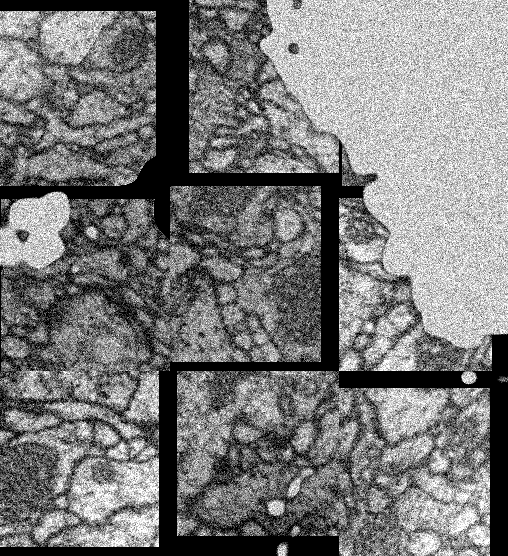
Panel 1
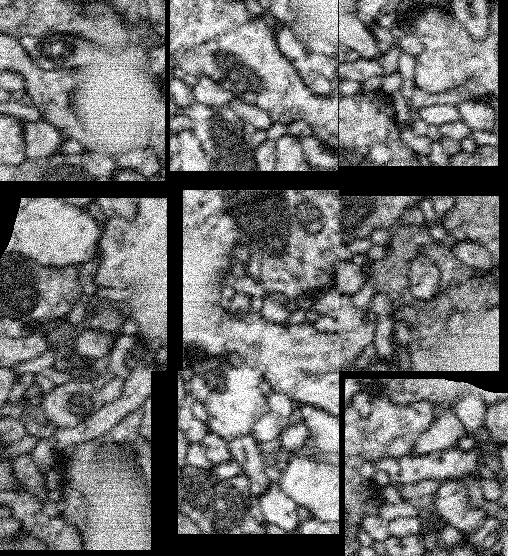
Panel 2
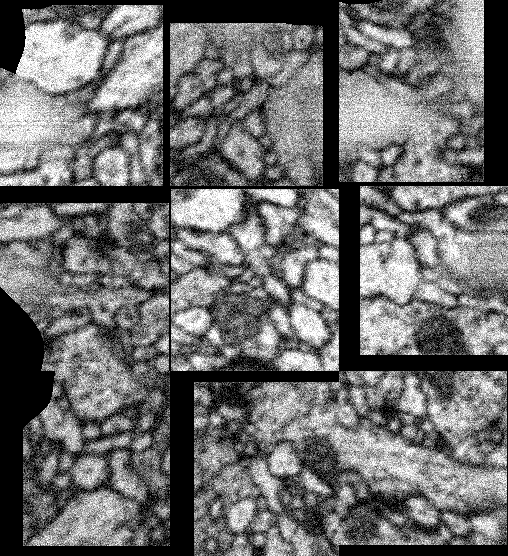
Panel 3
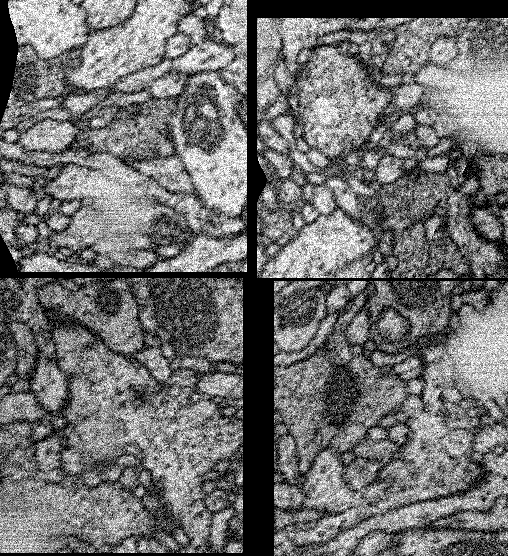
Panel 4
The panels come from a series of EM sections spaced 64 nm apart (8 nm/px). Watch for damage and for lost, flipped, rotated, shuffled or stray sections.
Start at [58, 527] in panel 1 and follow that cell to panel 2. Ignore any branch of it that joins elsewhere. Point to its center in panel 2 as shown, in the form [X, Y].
[40, 140]

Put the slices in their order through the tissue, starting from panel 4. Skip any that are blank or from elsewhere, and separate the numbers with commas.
4, 1, 3, 2

